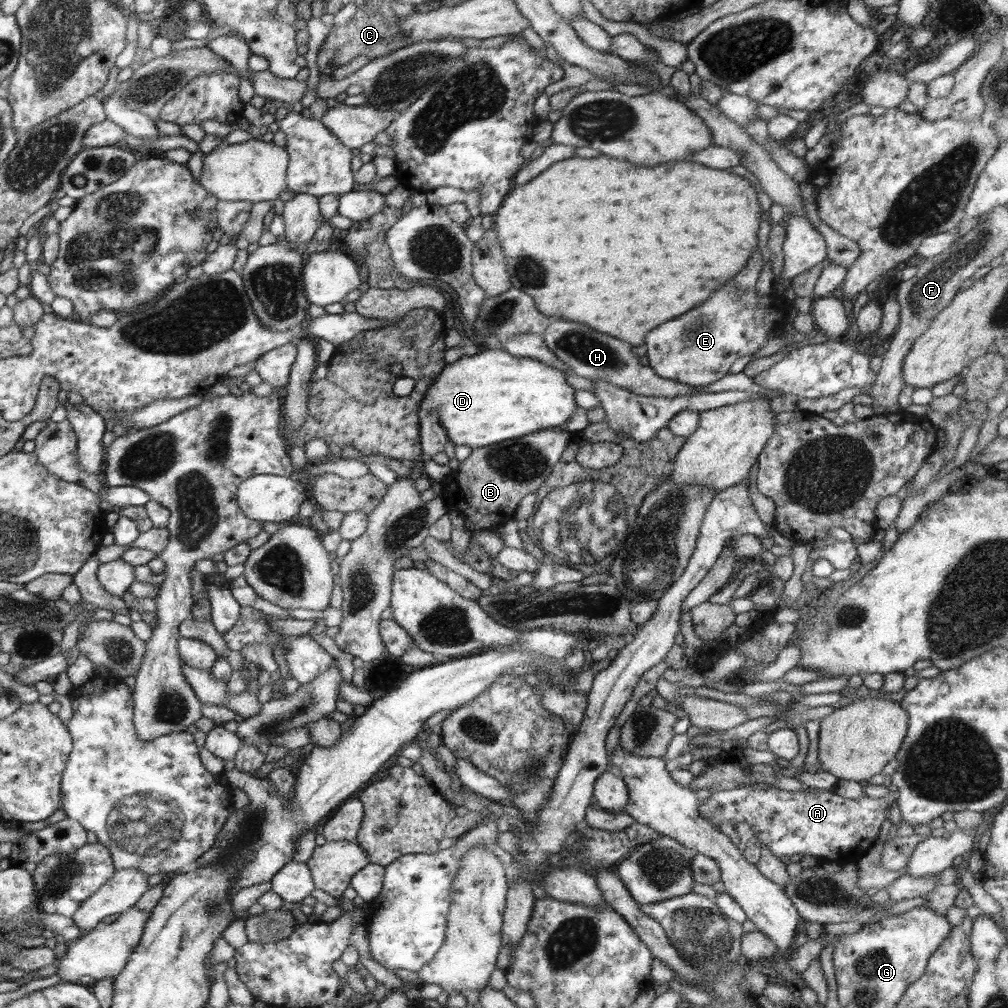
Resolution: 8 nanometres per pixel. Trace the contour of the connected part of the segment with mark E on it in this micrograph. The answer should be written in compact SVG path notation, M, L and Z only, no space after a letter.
M728 282L716 294L712 294L712 298L708 298L704 304L648 332L646 355L650 361L649 366L658 377L690 386L708 386L728 375L730 367L738 358L751 356L760 350L769 341L768 334L771 330L780 329L783 333L788 327L786 319L791 310L794 310L794 307L786 302L783 295L771 293L764 296L764 294L758 294L755 289L748 290L748 292L736 292L734 282Z

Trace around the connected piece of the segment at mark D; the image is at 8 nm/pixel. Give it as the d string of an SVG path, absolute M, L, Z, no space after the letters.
M503 348L487 349L472 356L460 357L453 364L447 364L426 391L419 410L437 410L439 423L443 424L448 435L447 440L455 446L462 444L472 449L485 447L552 427L565 429L567 420L578 407L574 398L575 390L568 384L567 377L562 371L548 367L534 358L512 356Z

